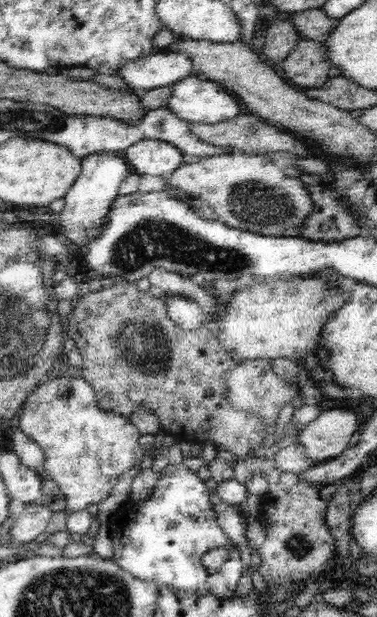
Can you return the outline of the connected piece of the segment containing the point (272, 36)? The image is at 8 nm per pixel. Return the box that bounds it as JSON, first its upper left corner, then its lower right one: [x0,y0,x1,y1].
[264,20,300,66]

